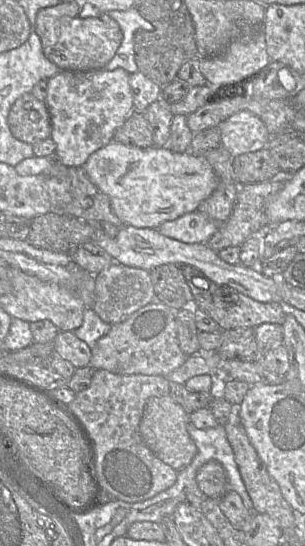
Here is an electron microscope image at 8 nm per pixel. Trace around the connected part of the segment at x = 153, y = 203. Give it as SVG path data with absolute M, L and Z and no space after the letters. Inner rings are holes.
M115 141L92 153L83 171L110 199L122 226L157 229L163 222L196 211L218 185L212 167L202 154L176 153L167 147L136 148Z

